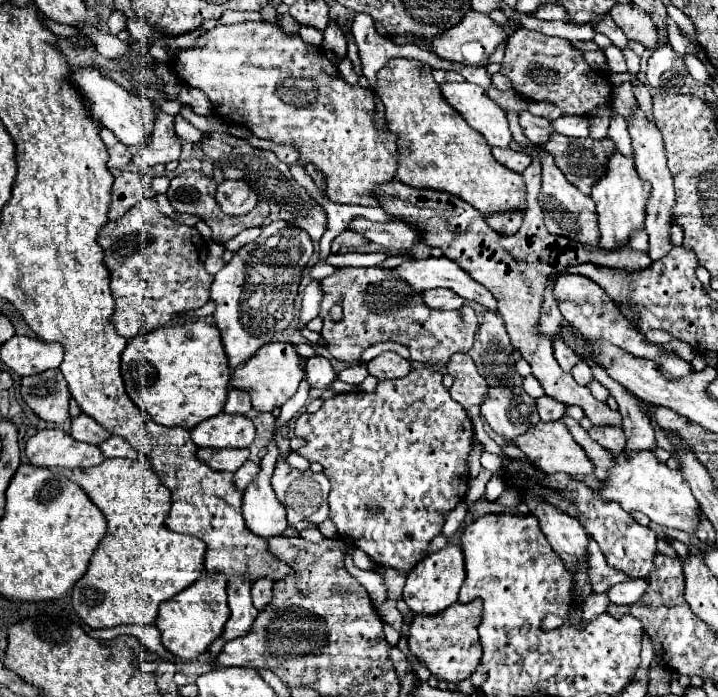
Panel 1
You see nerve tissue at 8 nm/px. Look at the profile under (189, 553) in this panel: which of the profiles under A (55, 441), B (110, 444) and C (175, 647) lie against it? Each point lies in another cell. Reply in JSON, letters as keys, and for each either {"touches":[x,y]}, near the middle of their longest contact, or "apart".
{"A":{"touches":[92,466]},"B":{"touches":[124,457]},"C":{"touches":[176,594]}}

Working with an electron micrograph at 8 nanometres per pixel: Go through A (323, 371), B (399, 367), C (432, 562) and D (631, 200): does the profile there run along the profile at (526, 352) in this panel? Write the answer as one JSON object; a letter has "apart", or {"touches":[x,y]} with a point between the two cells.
{"A":"apart","B":"apart","C":"apart","D":{"touches":[612,249]}}

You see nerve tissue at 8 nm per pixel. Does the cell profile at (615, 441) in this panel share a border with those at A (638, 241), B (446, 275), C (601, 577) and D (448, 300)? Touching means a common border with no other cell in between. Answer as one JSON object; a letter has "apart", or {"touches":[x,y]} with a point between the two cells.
{"A":"apart","B":"apart","C":"apart","D":"apart"}

